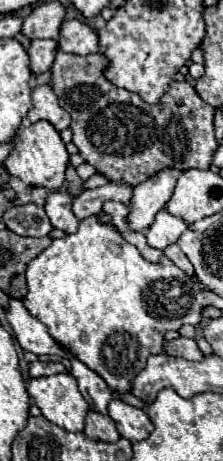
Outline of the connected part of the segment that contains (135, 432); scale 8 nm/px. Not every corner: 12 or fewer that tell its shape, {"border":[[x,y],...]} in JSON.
{"border":[[111,399],[119,435],[143,441],[153,431],[145,411]]}

